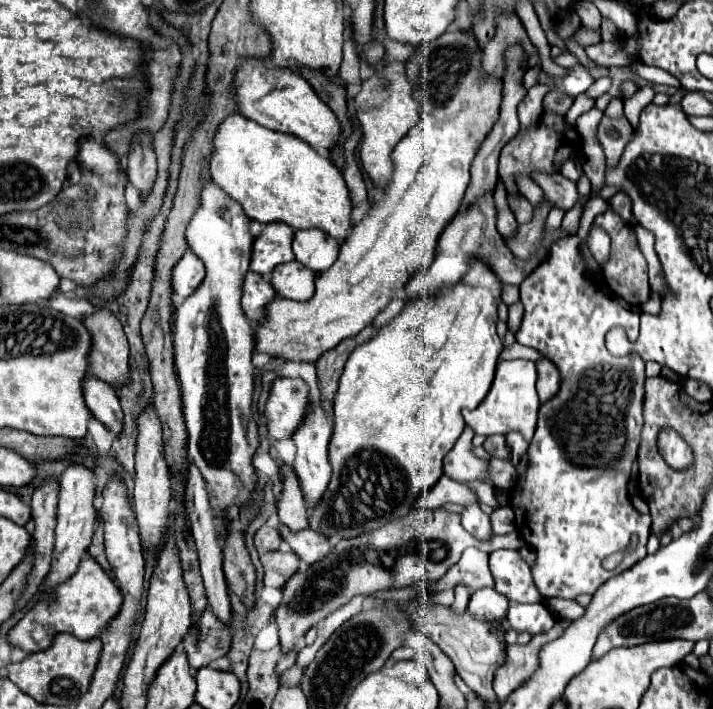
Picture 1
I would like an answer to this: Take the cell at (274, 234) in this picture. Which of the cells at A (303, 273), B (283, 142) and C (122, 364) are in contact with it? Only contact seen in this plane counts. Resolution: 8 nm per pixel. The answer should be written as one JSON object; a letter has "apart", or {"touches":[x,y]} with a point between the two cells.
{"A":{"touches":[279,264]},"B":{"touches":[282,222]},"C":"apart"}

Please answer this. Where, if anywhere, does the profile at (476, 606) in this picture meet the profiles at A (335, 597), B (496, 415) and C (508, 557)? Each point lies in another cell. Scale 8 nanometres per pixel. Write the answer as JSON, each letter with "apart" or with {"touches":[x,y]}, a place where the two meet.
{"A":"apart","B":"apart","C":{"touches":[500,594]}}

